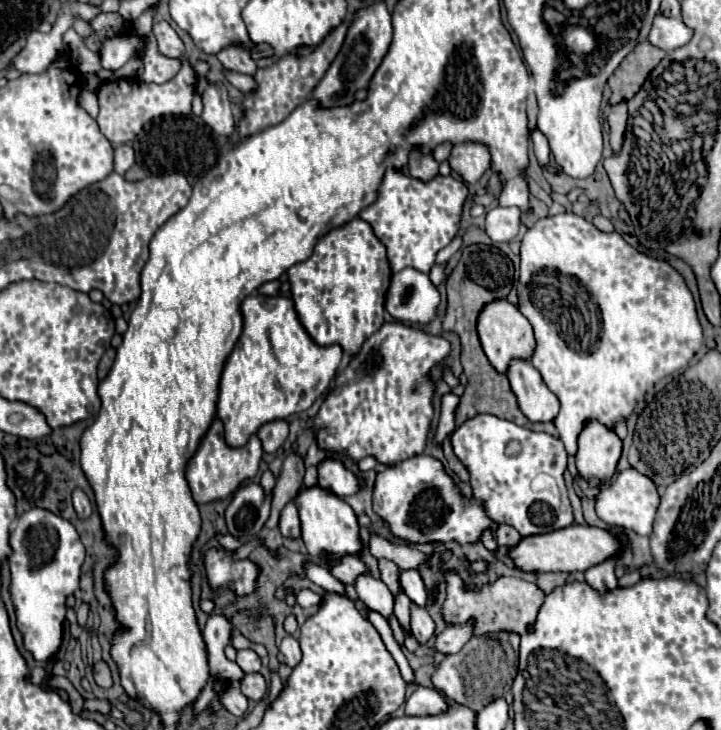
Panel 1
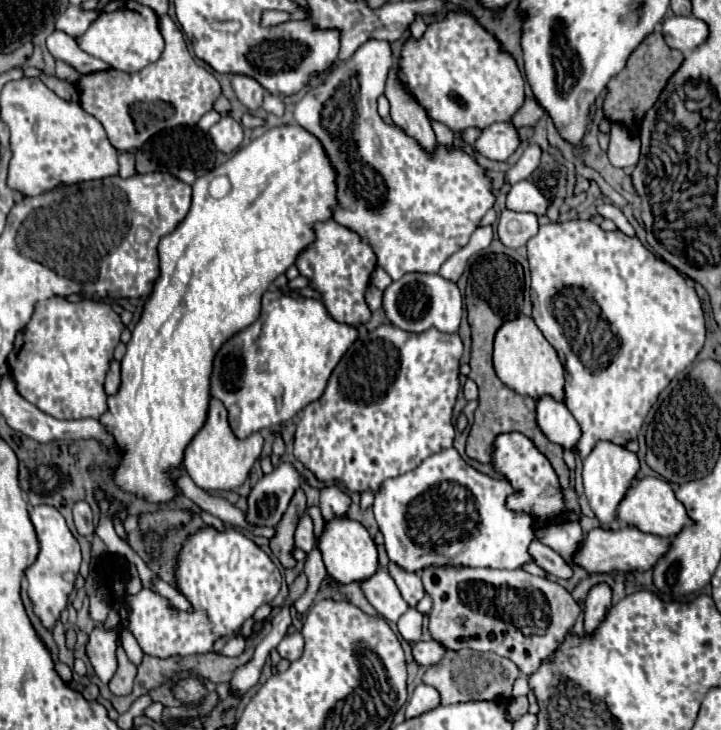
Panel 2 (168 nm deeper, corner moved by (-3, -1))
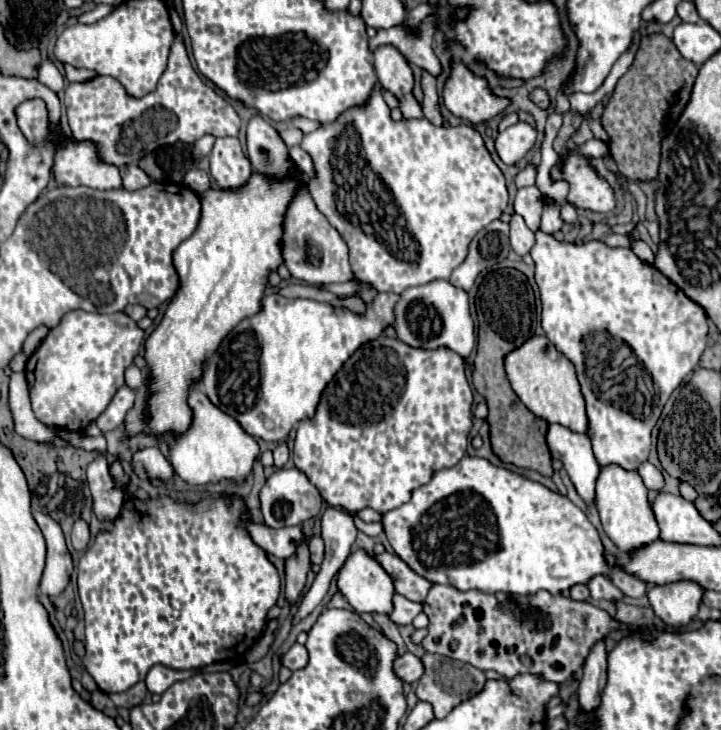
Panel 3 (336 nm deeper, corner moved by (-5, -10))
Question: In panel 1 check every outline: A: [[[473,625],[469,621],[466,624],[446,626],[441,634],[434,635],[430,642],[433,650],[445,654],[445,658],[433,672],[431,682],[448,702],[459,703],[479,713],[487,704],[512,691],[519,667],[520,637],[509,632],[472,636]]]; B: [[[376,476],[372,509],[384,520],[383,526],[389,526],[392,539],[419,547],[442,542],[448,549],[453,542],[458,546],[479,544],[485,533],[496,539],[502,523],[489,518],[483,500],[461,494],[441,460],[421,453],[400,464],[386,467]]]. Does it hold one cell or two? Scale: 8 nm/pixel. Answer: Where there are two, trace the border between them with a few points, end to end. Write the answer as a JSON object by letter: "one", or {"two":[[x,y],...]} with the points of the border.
{"A":{"two":[[472,637],[455,653],[445,655]]},"B":"one"}

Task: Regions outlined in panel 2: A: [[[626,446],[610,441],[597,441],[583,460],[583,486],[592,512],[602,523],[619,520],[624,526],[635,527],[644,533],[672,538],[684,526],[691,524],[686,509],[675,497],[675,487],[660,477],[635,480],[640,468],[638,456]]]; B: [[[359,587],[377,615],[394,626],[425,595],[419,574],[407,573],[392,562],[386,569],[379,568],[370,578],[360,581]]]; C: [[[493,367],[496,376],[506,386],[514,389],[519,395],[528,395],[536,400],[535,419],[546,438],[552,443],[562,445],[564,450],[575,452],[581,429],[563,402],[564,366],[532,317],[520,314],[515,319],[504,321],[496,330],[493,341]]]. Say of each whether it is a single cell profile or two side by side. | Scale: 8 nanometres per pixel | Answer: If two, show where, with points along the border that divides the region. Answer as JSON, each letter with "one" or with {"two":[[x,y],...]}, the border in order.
{"A":{"two":[[635,480],[626,489],[617,504],[616,518]]},"B":{"two":[[386,569],[401,597],[411,607]]},"C":{"two":[[537,400],[542,394],[550,394],[562,401]]}}

